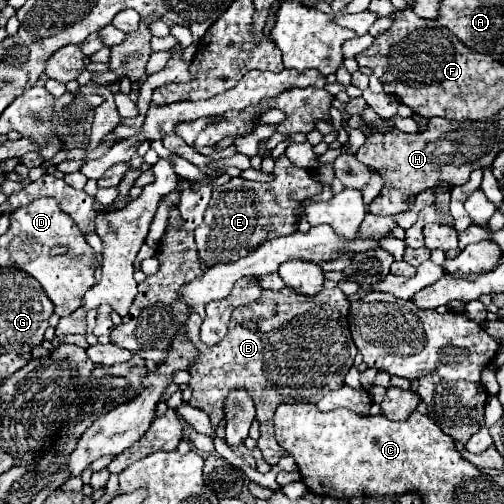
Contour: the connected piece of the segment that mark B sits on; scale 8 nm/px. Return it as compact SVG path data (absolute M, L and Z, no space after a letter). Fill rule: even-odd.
M284 288L280 292L276 290L264 290L258 302L240 306L232 312L230 320L230 330L226 338L222 338L214 346L206 346L200 340L200 327L202 318L192 313L185 324L185 330L189 340L198 350L198 358L190 364L190 382L188 386L192 388L192 398L190 406L204 410L210 416L212 428L218 428L220 420L224 419L224 400L232 390L246 390L252 396L256 396L256 412L258 412L258 422L260 422L260 438L258 438L258 448L264 454L264 460L268 464L278 464L282 448L276 442L274 436L274 410L282 402L314 402L320 400L328 390L340 388L344 384L346 372L354 364L356 356L356 346L348 330L348 300L346 294L340 288L332 290L320 290L314 296L300 296L290 288Z

